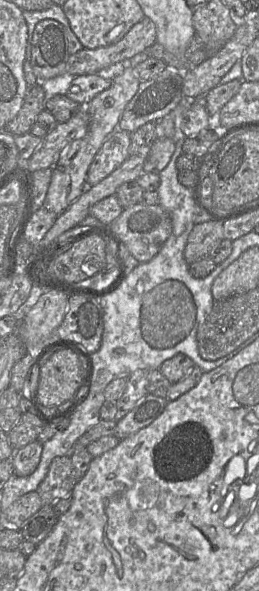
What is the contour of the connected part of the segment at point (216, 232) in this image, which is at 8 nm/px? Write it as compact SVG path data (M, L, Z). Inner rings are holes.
M209 220L195 224L184 249L184 258L189 264L209 257L223 240L223 222Z

